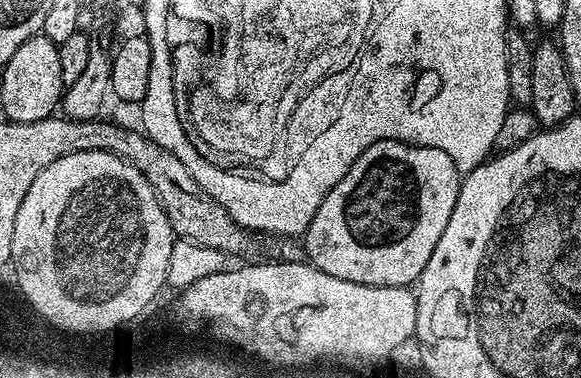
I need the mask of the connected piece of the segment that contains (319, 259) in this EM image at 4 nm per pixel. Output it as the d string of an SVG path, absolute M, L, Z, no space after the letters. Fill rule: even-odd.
M404 141L374 143L346 171L338 187L322 199L322 207L318 207L314 219L310 219L310 227L302 234L303 252L315 269L334 275L334 279L363 285L411 286L419 282L434 247L438 247L438 239L442 239L442 231L446 231L446 223L450 223L461 180L454 159L446 151L407 145Z

